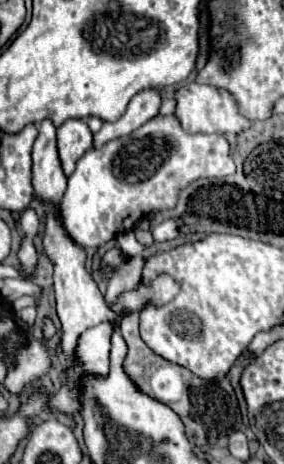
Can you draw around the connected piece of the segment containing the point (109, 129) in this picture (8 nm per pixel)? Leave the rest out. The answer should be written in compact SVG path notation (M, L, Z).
M147 89L147 91L139 91L123 117L119 117L117 121L113 123L103 123L103 127L95 133L93 137L93 143L95 147L101 147L103 143L111 141L111 139L117 139L117 137L123 137L123 135L129 135L133 133L135 129L139 129L143 123L147 123L149 119L157 117L159 115L159 107L161 107L161 89Z

